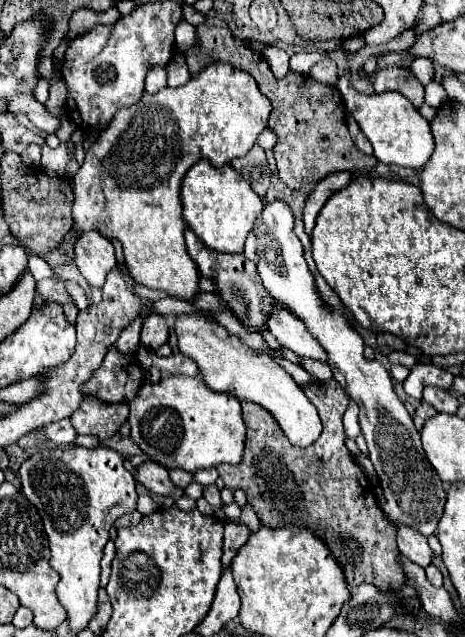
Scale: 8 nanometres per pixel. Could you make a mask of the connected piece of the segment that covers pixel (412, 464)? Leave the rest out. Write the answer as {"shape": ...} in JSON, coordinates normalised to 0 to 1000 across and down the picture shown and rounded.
{"shape":[[[596,312],[583,319],[566,319],[566,331],[548,344],[548,353],[527,381],[527,403],[553,413],[557,435],[570,454],[617,485],[634,488],[643,501],[660,507],[660,516],[677,526],[677,532],[695,538],[720,598],[772,636],[776,683],[789,692],[794,721],[806,730],[832,786],[824,805],[837,812],[841,821],[880,824],[923,843],[935,837],[957,793],[957,771],[948,765],[948,752],[914,717],[901,677],[892,673],[871,636],[849,620],[832,579],[819,570],[789,567],[781,560],[785,542],[776,526],[759,513],[751,513],[751,507],[729,488],[703,488],[695,482],[695,469],[652,403],[652,385],[634,369],[630,356],[634,341],[613,316]]]}

